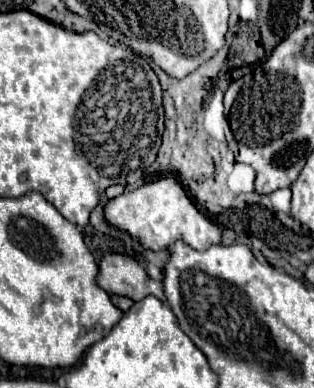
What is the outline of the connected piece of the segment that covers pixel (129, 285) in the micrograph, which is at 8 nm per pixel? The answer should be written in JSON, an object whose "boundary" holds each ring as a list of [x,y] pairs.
{"boundary":[[[107,252],[101,256],[97,286],[103,288],[107,294],[125,296],[131,298],[133,302],[145,296],[165,300],[163,284],[159,280],[149,278],[145,268],[133,256],[127,254]]]}

